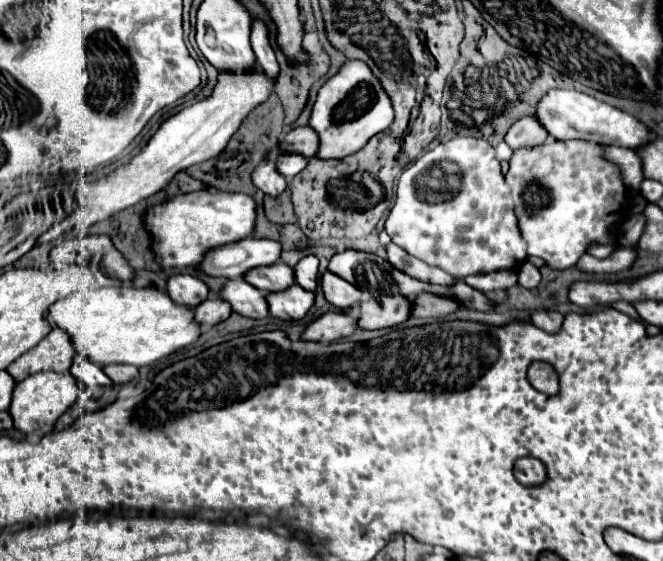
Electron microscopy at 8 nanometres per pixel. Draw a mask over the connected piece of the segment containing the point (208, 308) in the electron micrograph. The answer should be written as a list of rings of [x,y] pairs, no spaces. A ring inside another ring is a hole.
[[[208,298],[204,300],[204,304],[200,304],[196,310],[194,310],[194,320],[198,324],[202,324],[204,328],[210,328],[210,326],[216,326],[220,322],[224,322],[228,316],[230,316],[230,308],[228,304],[224,304],[224,300],[220,298]]]

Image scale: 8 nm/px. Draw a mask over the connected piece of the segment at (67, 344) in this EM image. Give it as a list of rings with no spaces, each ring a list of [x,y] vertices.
[[[52,330],[44,340],[40,340],[32,350],[20,356],[6,370],[16,382],[22,382],[36,372],[68,372],[76,350],[68,336],[62,336],[60,330]]]

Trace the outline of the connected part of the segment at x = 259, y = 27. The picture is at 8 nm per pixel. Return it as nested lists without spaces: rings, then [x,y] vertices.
[[[258,20],[252,22],[252,50],[256,54],[256,62],[260,64],[264,76],[270,78],[272,82],[276,82],[278,62],[276,62],[274,50],[272,50],[270,40],[268,40],[268,28],[264,22],[258,22]]]

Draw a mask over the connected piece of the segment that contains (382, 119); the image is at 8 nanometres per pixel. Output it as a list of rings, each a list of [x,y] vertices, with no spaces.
[[[346,62],[328,82],[320,88],[318,98],[312,108],[310,126],[318,134],[320,146],[316,152],[316,158],[322,160],[338,160],[344,156],[350,156],[352,152],[360,150],[374,134],[384,132],[388,124],[392,124],[392,104],[388,96],[384,96],[384,90],[380,88],[380,82],[372,76],[368,66],[364,62]]]

